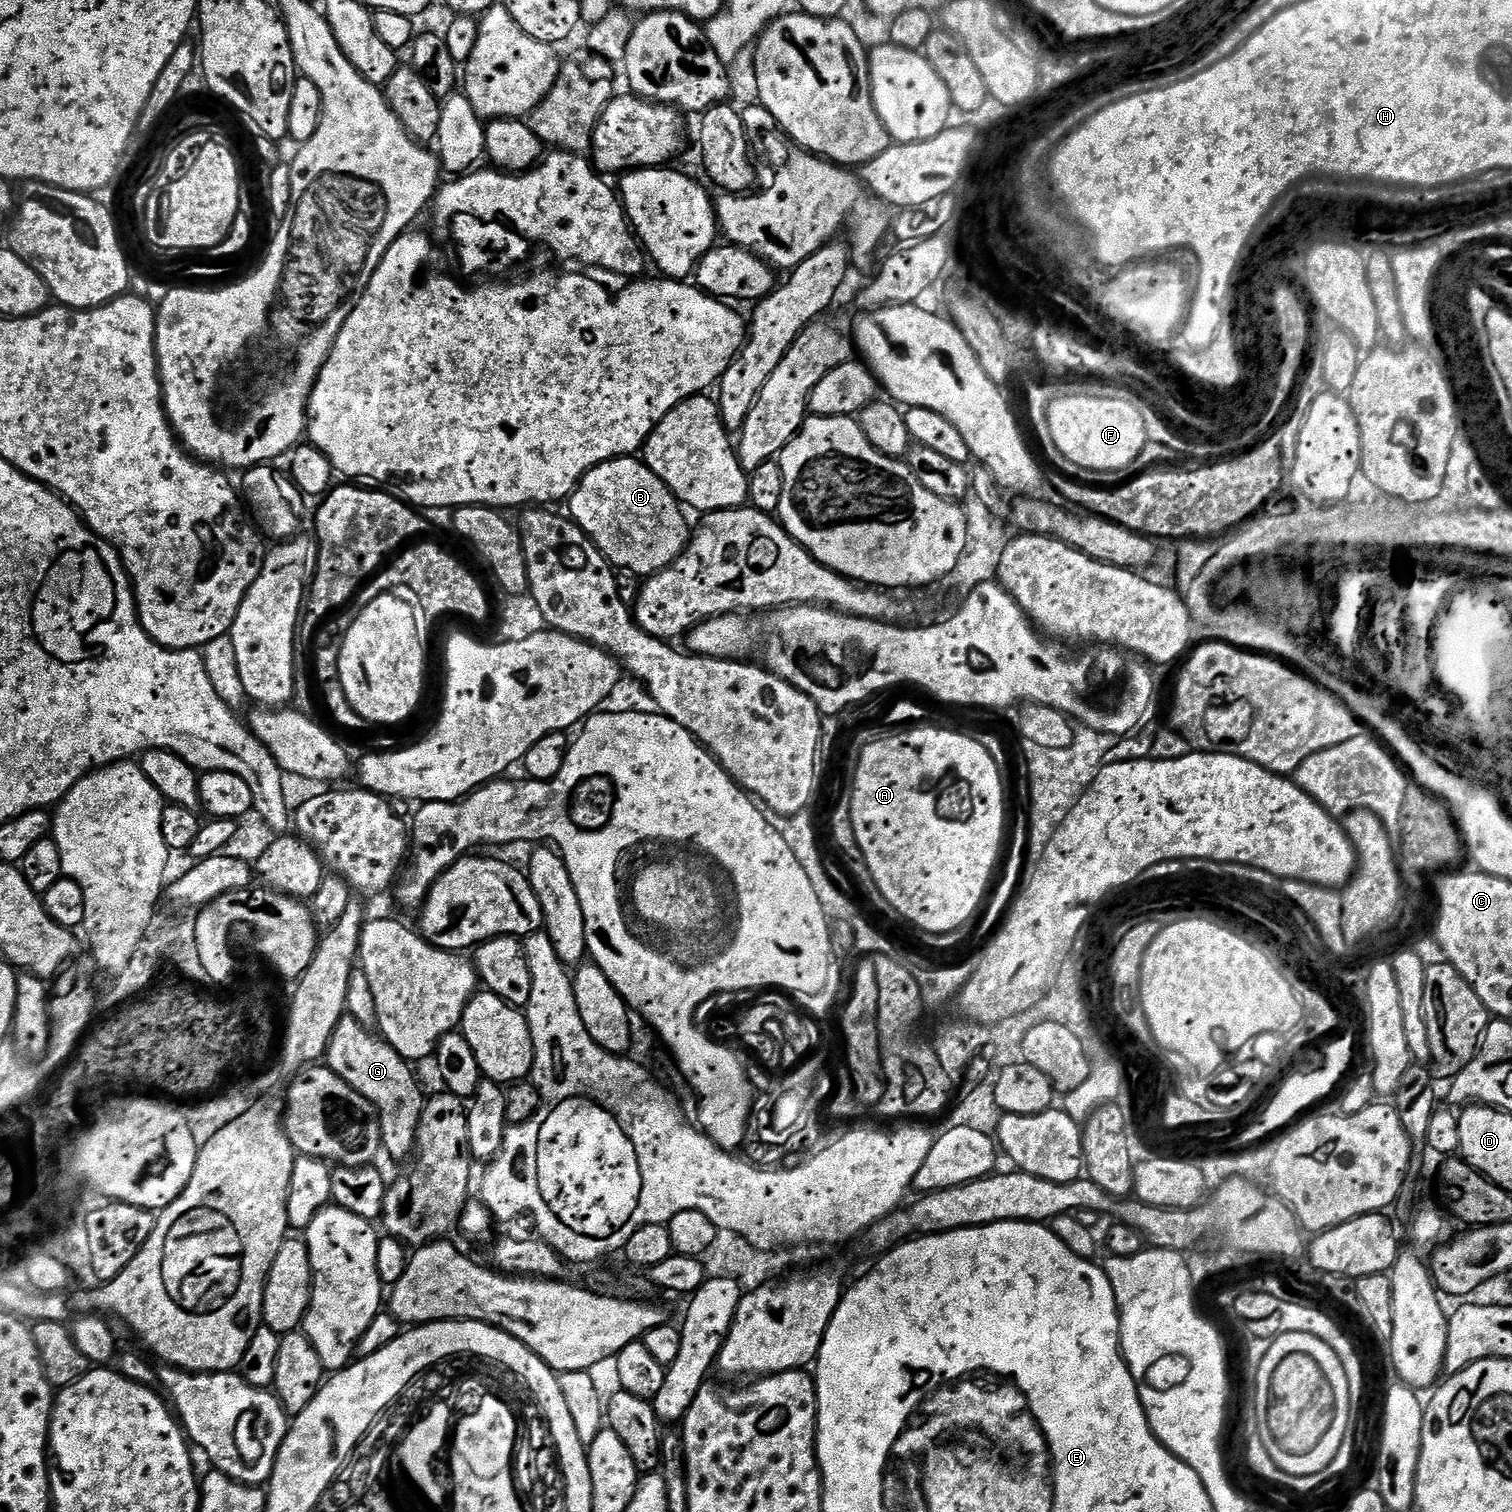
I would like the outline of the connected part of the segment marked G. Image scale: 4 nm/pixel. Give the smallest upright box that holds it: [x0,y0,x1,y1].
[326,1014,426,1160]

